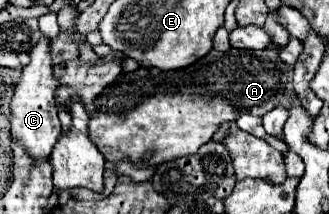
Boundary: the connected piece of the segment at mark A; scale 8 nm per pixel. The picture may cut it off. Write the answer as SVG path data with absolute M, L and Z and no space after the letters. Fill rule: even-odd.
M211 49L203 59L199 59L197 63L185 67L185 69L177 69L177 71L159 71L159 69L137 69L133 73L129 73L129 83L125 79L117 79L115 83L107 85L103 89L101 95L97 95L95 99L95 105L97 105L97 115L91 117L89 121L89 139L97 145L97 149L103 153L105 161L113 161L113 163L121 163L121 161L129 161L133 163L135 167L149 167L149 165L161 165L165 161L171 161L171 159L177 159L177 157L185 157L185 155L193 155L203 143L211 141L213 133L217 131L219 123L221 121L235 121L239 115L243 113L251 113L251 115L259 115L263 117L267 111L271 111L273 107L277 107L287 91L287 81L289 81L289 73L291 73L291 67L287 63L283 63L279 59L279 51L277 49L263 49L263 51L245 51L245 49L229 49L225 53L221 51L215 51ZM151 153L151 157L145 161L145 155Z

